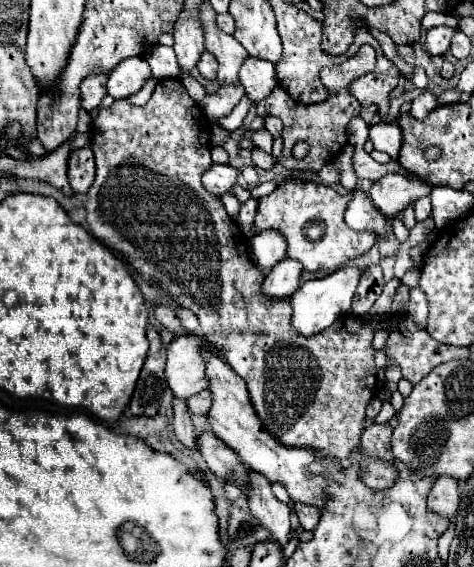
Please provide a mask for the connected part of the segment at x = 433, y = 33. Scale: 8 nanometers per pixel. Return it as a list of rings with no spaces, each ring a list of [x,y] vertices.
[[[438,26],[432,28],[426,34],[426,52],[436,58],[436,56],[444,56],[444,52],[450,48],[450,40],[456,28],[448,28],[448,26]]]

